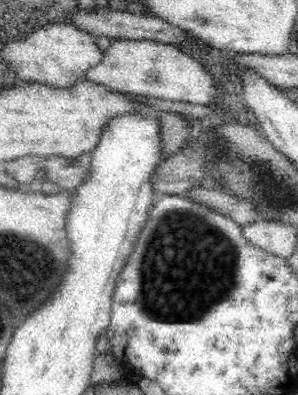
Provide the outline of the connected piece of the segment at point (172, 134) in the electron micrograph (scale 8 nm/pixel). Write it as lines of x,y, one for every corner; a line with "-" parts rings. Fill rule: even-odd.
159,112
157,119
157,131
160,141
160,161
171,159
183,146
191,132
191,125
188,125
185,116
179,113

